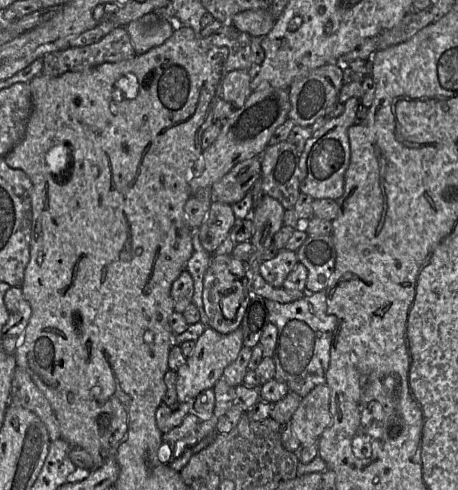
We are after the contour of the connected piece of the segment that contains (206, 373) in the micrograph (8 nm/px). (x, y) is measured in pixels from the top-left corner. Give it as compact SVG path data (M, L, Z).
M206 327L196 340L186 362L177 370L177 402L193 401L202 391L213 388L222 377L224 369L236 360L242 347L243 333L240 327L228 334L221 334L211 327Z

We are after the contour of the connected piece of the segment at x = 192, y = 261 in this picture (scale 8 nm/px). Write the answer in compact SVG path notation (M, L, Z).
M193 230L193 253L189 258L185 271L193 278L194 293L192 297L192 304L195 305L200 313L200 322L208 326L208 319L204 311L202 293L204 275L210 264L212 254L207 252L198 237L198 230Z

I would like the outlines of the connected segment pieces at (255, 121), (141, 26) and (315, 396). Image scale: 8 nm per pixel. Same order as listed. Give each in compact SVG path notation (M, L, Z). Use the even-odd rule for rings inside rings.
M266 87L253 91L243 106L234 110L222 124L217 138L205 150L197 161L190 179L191 196L202 188L212 188L237 163L263 154L270 138L287 119L291 108L288 89Z
M149 13L131 21L126 29L131 38L136 54L143 54L162 45L174 32L170 21Z
M324 383L314 387L302 398L290 424L302 446L317 443L331 423L330 388Z

